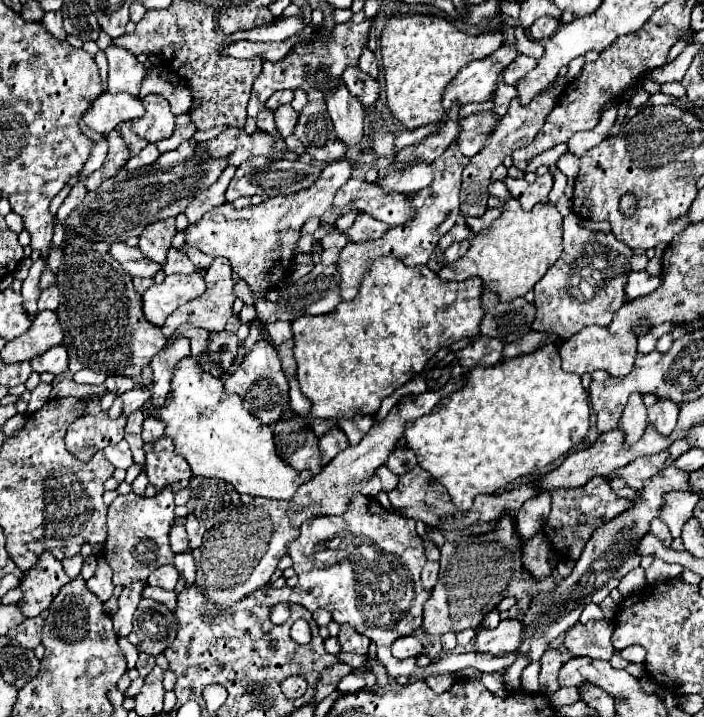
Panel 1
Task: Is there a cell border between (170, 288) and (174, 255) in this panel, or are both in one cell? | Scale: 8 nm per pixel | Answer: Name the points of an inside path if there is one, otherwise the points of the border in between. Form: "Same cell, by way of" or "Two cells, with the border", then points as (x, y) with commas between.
Two cells, with the border (167, 275), (189, 275), (191, 273), (196, 273), (198, 271)

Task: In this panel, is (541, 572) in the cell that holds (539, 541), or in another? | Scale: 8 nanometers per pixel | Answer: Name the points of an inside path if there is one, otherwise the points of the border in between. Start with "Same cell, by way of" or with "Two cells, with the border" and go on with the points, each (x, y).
Same cell, by way of (528, 556)

